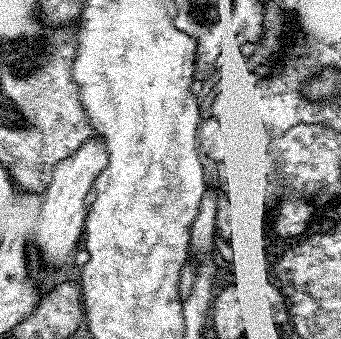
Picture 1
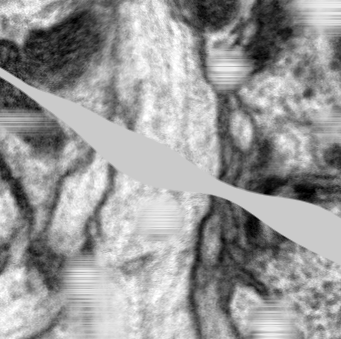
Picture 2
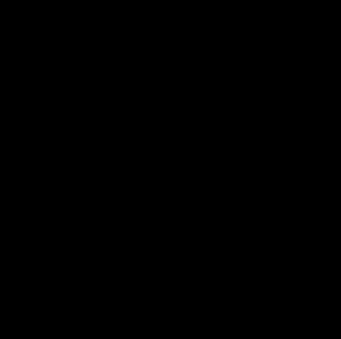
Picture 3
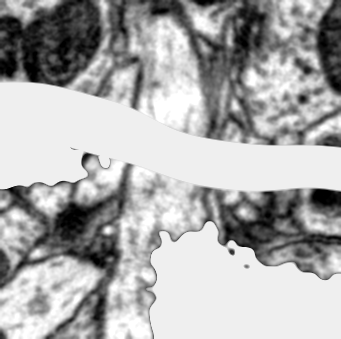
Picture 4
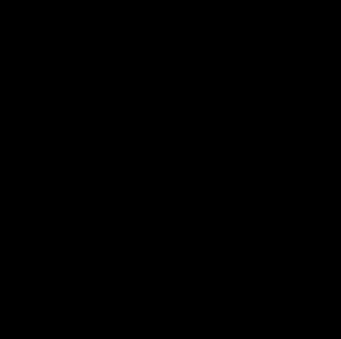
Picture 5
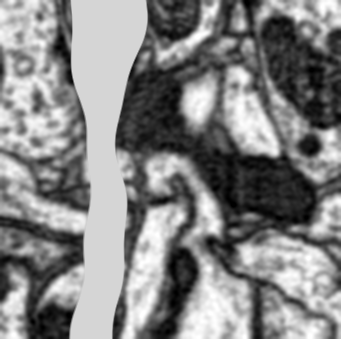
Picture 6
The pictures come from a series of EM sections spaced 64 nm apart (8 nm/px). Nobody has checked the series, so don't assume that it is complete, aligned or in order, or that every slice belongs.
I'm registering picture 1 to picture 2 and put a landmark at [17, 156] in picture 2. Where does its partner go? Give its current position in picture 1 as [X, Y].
[3, 147]

